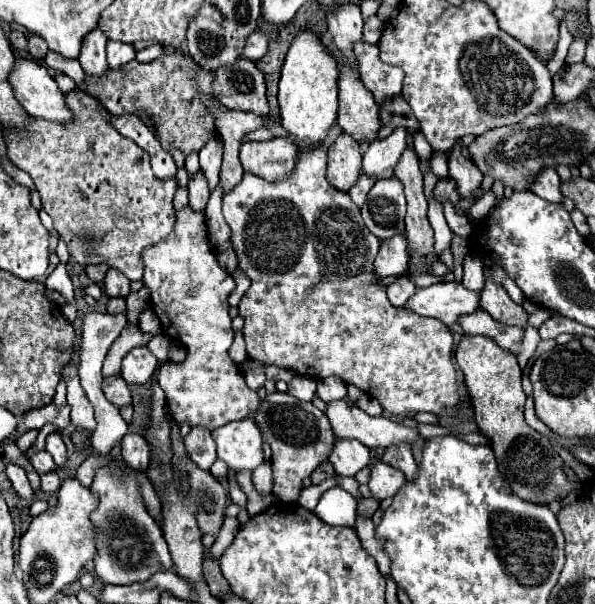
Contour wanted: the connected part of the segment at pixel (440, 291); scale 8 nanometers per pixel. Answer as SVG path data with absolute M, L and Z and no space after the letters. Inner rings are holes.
M438 282L428 288L418 288L404 308L426 318L436 318L450 328L458 316L480 308L480 294L456 282Z

